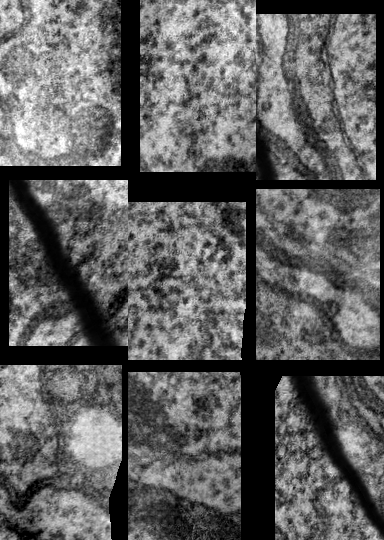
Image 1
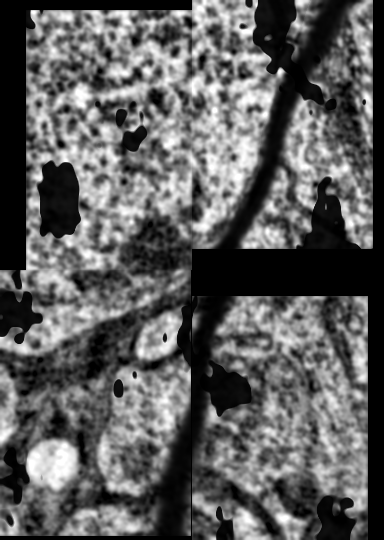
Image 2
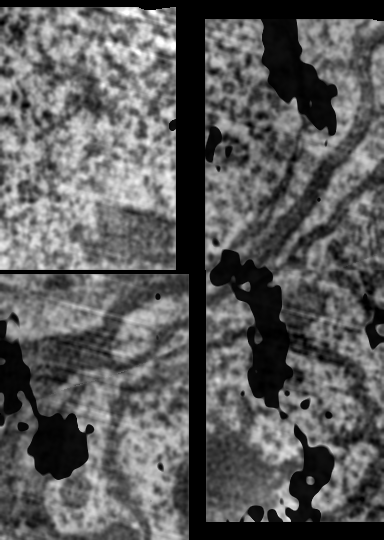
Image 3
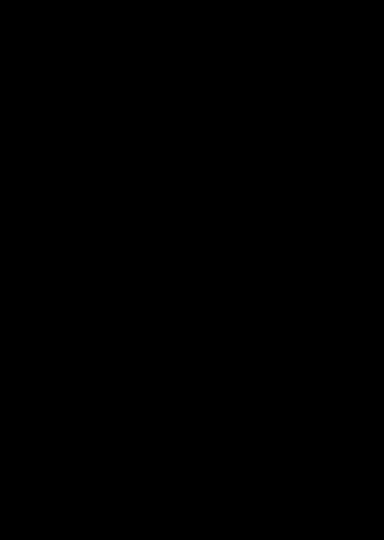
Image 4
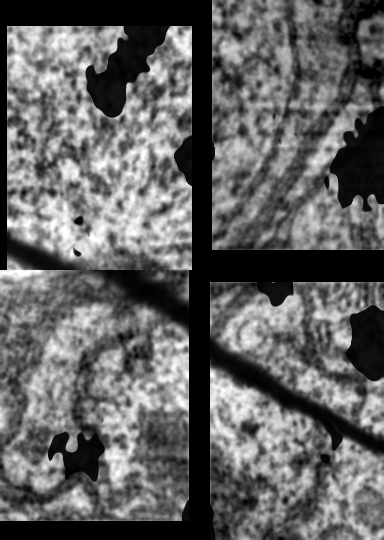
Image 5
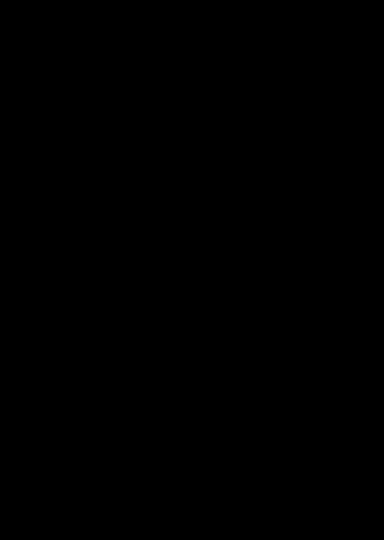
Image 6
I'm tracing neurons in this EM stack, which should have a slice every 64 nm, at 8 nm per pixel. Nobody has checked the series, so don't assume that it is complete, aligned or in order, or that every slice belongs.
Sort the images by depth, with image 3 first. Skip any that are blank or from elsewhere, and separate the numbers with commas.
3, 5, 1, 2

